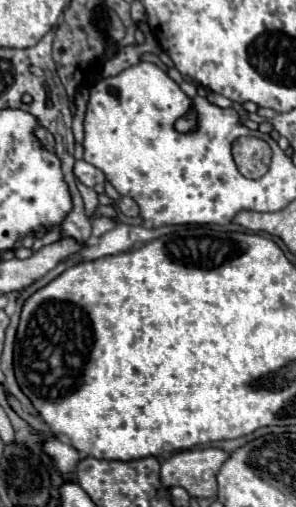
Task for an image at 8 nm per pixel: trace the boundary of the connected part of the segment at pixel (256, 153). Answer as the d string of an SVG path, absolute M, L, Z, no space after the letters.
M239 137L233 145L233 159L241 175L249 179L259 179L269 169L271 147L257 137Z

